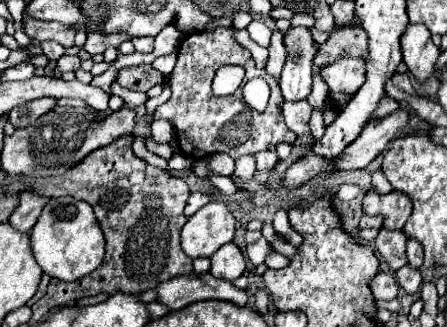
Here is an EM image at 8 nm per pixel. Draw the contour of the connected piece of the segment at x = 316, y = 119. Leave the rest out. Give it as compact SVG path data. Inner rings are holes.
M317 109L312 110L311 118L309 121L309 126L311 130L311 141L308 143L309 146L302 151L302 155L305 154L308 150L311 150L314 143L318 141L325 132L326 126L323 121L323 114Z

